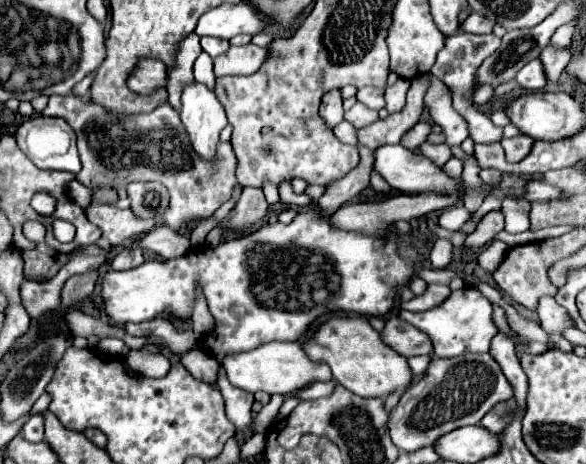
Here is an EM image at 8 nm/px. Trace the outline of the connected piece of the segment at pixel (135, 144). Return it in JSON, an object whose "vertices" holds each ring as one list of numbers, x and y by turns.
{"vertices":[[51,96,45,108,45,116,73,118,73,130,77,134,77,144,81,144,81,162,83,170,77,174,77,180,89,186,91,190,99,188,123,188,129,182,147,182,157,180,167,186,171,194,171,206,165,214,141,220,133,218,131,210,119,210,109,204,93,202,85,208,87,220,101,230,101,236,109,240,111,246,121,244,123,240,146,233,160,224,179,232,179,228,191,220,209,218,221,204,225,204,235,186,235,158,229,142,217,146,213,160,201,158,187,136,187,130,181,122,179,112,163,102,149,114,113,114,105,106,89,102,87,98,71,96]]}

